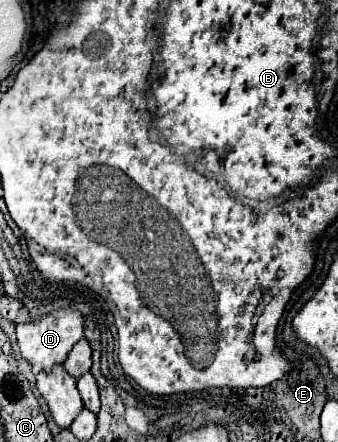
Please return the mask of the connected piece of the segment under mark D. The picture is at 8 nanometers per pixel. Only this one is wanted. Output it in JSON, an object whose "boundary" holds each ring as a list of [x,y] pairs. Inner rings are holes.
{"boundary":[[[63,307],[57,309],[41,319],[19,323],[17,325],[17,341],[19,341],[19,351],[21,355],[33,365],[35,373],[37,371],[51,371],[55,363],[63,363],[71,347],[83,337],[83,315],[75,307]]]}

